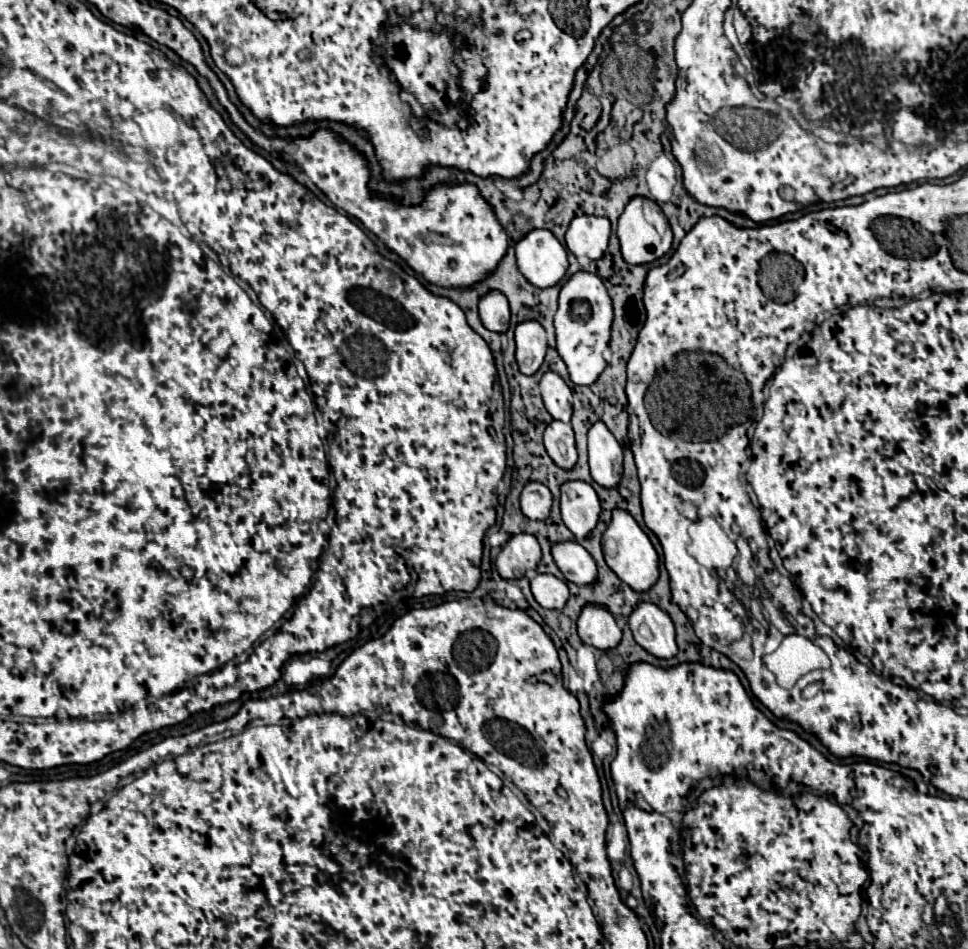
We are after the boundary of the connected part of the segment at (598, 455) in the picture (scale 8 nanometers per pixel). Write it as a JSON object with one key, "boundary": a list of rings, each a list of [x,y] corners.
{"boundary":[[[603,422],[589,430],[589,468],[593,480],[603,488],[617,488],[623,472],[623,448]]]}

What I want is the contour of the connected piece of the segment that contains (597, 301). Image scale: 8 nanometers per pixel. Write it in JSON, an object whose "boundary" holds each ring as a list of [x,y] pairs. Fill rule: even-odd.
{"boundary":[[[577,272],[571,276],[559,294],[559,310],[555,314],[555,332],[557,332],[557,350],[563,358],[569,378],[577,386],[589,386],[605,370],[607,362],[603,352],[611,340],[613,324],[613,306],[611,298],[599,276],[589,272]]]}

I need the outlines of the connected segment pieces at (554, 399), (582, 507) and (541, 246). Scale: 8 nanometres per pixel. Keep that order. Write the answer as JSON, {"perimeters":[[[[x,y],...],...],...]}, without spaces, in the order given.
{"perimeters":[[[[545,372],[541,378],[541,396],[545,402],[547,412],[553,416],[553,420],[561,420],[569,424],[573,414],[573,396],[571,388],[563,382],[563,378],[555,372]]],[[[575,480],[561,486],[561,516],[577,540],[585,540],[585,536],[593,532],[599,514],[599,498],[587,482]]],[[[533,230],[515,246],[519,272],[529,284],[549,288],[561,282],[569,262],[561,242],[549,230]]]]}

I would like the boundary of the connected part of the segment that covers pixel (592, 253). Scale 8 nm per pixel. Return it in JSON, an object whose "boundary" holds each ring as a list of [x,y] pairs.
{"boundary":[[[577,216],[573,218],[565,234],[565,242],[575,256],[587,256],[591,260],[599,260],[607,250],[609,234],[611,234],[609,218]]]}

